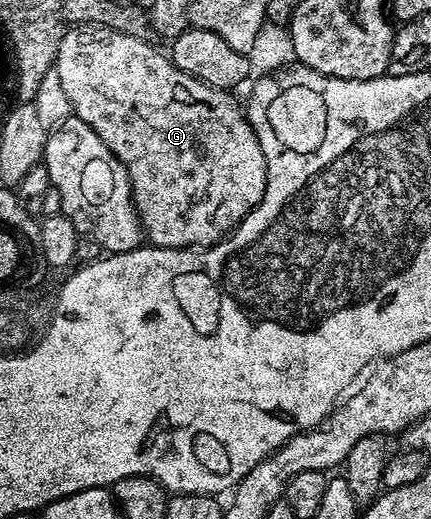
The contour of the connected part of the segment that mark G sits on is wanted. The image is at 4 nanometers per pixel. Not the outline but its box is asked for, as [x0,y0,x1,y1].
[55,25,268,249]

